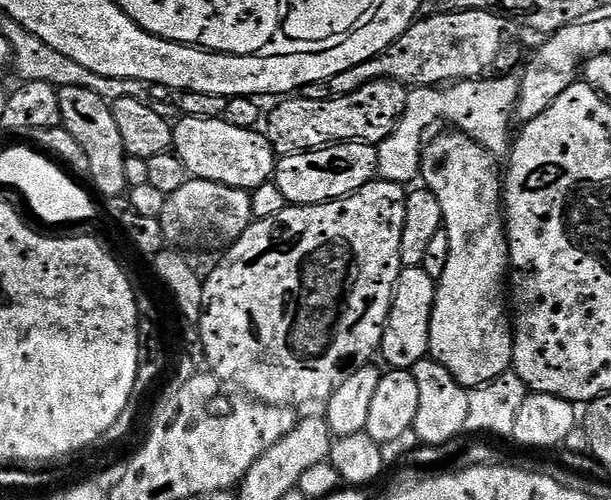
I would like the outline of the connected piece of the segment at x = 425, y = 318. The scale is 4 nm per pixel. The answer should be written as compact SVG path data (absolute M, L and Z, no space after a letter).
M423 266L418 268L401 267L400 277L392 292L392 309L388 314L388 325L384 327L382 342L378 349L384 355L387 367L392 370L410 370L418 361L429 355L430 318L436 301L437 281L426 274Z

